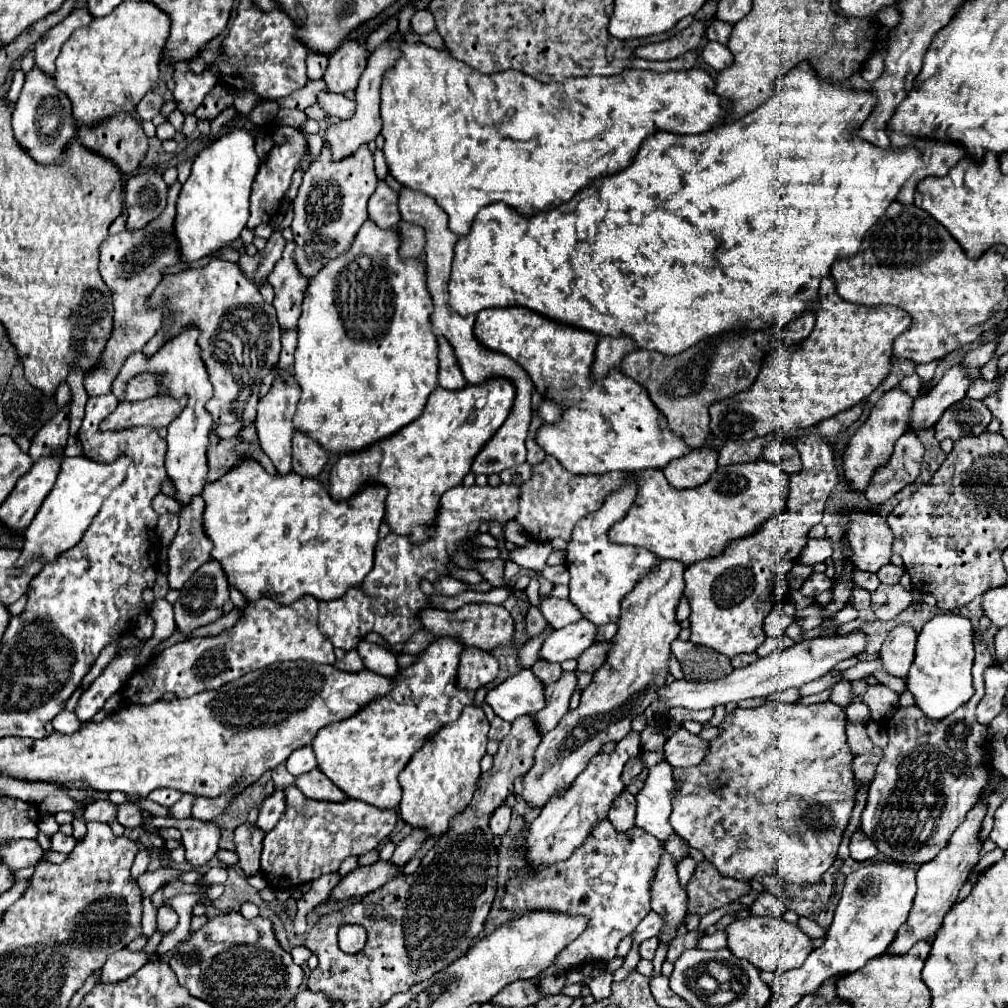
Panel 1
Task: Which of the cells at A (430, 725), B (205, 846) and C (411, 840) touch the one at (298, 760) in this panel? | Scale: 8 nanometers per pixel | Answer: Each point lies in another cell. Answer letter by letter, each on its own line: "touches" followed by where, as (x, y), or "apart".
A: touches (314, 755)
B: apart
C: apart

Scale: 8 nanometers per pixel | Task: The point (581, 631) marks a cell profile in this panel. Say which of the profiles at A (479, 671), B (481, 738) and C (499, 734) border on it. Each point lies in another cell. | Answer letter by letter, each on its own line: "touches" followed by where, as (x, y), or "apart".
A: apart
B: apart
C: apart

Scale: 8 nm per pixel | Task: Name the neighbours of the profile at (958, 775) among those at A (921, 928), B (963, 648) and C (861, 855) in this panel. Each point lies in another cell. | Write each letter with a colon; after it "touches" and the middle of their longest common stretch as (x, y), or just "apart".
A: touches (951, 835)
B: touches (966, 701)
C: touches (870, 838)

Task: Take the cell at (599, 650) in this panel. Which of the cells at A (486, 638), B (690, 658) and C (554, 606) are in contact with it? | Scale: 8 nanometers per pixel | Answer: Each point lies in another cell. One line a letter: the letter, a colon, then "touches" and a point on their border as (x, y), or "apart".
A: apart
B: apart
C: apart

